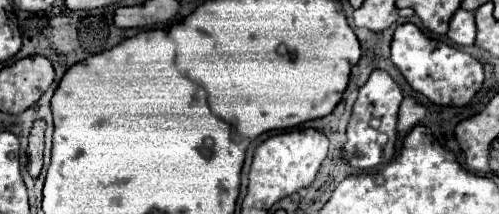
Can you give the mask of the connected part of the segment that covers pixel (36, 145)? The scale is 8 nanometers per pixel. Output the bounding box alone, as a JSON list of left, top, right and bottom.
[28,120,46,178]

